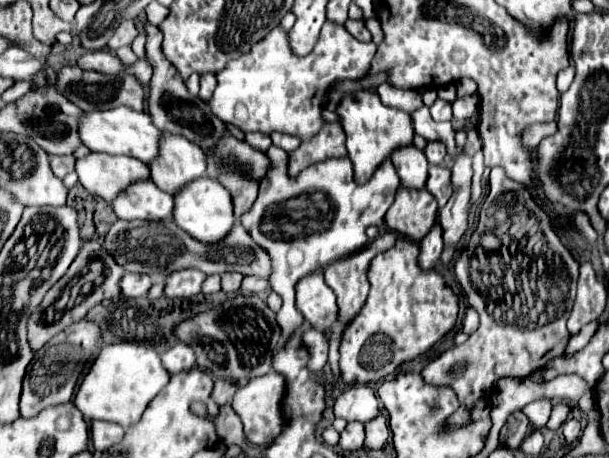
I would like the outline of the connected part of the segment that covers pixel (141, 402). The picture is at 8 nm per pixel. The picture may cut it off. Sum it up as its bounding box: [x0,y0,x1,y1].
[74,344,170,428]

